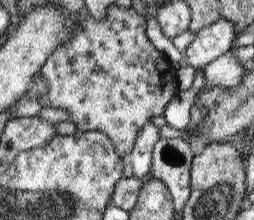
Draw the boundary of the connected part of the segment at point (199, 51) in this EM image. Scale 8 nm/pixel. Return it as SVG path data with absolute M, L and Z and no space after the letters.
M218 19L208 27L200 29L184 51L184 61L194 69L204 69L208 63L228 53L234 47L234 39L238 35L238 25L228 19Z

